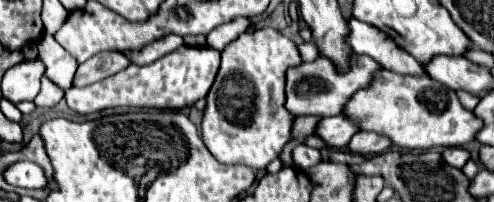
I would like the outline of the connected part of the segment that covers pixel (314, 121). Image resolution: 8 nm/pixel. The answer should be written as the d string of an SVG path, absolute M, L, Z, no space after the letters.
M299 116L295 120L295 128L293 128L293 136L297 138L297 144L303 140L303 136L309 136L317 130L317 124L319 124L319 116Z

